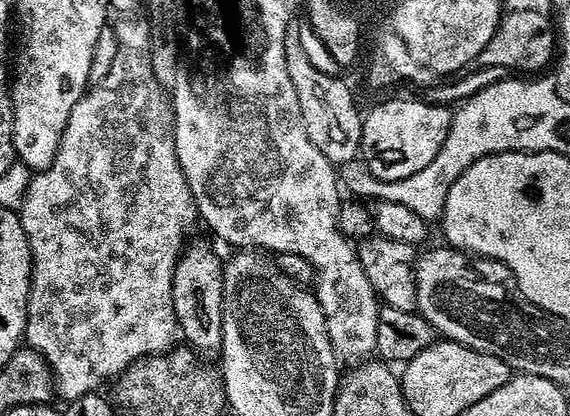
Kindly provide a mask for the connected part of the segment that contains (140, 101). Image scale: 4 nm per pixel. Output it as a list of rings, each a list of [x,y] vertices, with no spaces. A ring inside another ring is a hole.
[[[128,30],[128,34],[132,34],[136,42],[132,42],[132,46],[124,46],[124,50],[118,47],[114,64],[110,64],[110,72],[106,72],[104,79],[95,83],[84,97],[78,100],[78,104],[74,104],[70,120],[66,120],[66,128],[62,132],[62,140],[58,144],[54,160],[29,182],[24,202],[18,211],[32,253],[32,283],[28,293],[28,323],[24,329],[24,336],[27,345],[48,361],[52,377],[56,379],[59,397],[64,397],[64,400],[81,398],[99,391],[103,382],[111,383],[129,366],[151,355],[168,353],[178,342],[172,285],[176,266],[180,263],[180,255],[186,249],[184,237],[188,234],[188,225],[191,224],[192,217],[197,217],[198,211],[192,189],[176,155],[176,139],[170,133],[174,115],[169,95],[164,87],[158,84],[154,68],[148,70],[148,54],[144,54],[144,34],[136,34],[136,30]]]

